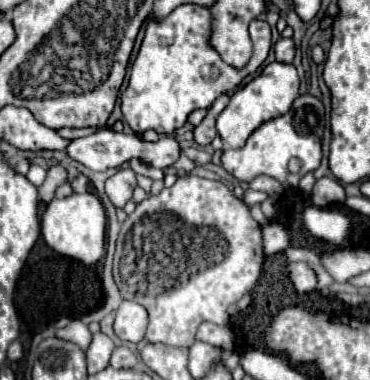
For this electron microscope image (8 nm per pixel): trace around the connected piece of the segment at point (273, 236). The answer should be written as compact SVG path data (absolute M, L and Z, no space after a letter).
M268 222L262 226L262 240L264 240L264 252L276 254L288 248L288 230L280 222Z

